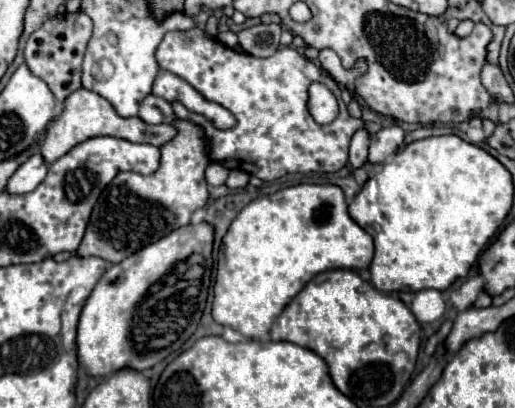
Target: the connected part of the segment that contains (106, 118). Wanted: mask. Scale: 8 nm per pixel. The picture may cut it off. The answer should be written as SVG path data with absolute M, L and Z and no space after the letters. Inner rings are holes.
M80 88L76 92L72 92L66 100L64 100L64 110L58 116L58 120L48 128L48 134L40 146L40 152L44 156L44 160L48 164L56 162L60 156L64 156L66 152L70 152L76 144L94 138L94 136L114 136L114 138L124 138L130 142L142 142L142 144L152 144L152 146L162 146L168 140L172 140L176 134L172 124L156 124L150 126L146 122L142 122L140 118L122 118L118 116L118 112L114 110L114 106L102 98L100 94Z

